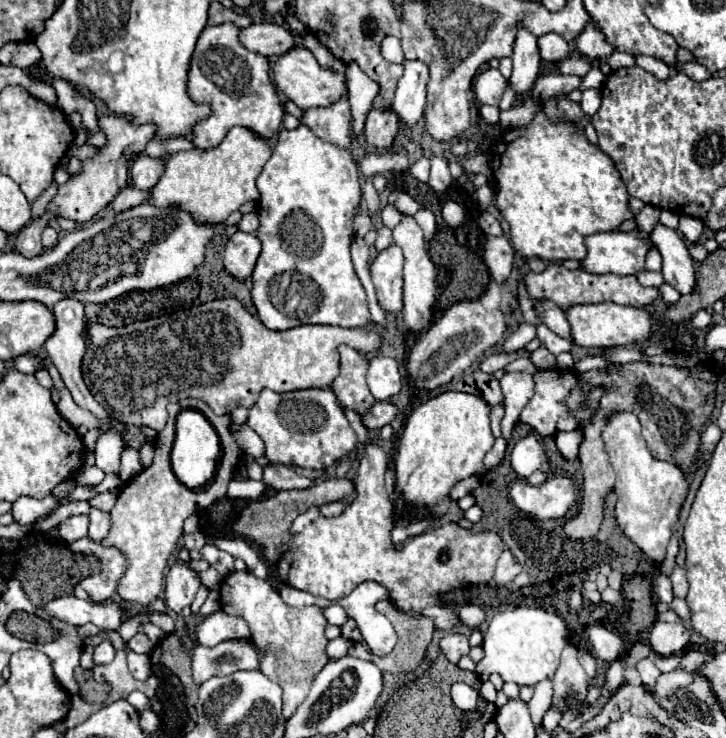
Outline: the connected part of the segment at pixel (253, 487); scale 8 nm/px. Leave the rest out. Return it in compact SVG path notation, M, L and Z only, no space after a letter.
M234 478L230 482L230 488L228 488L228 498L258 500L266 490L268 490L268 486L264 484L264 480L250 480L250 478L246 478L242 482L242 480Z

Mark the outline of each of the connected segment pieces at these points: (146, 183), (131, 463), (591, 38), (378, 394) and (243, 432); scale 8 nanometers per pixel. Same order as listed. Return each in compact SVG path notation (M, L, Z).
M140 156L130 164L130 176L132 176L132 186L138 190L150 190L154 184L160 180L164 172L164 164L158 158L148 158Z
M128 446L124 450L124 456L122 456L122 468L120 468L120 478L122 482L128 482L132 480L136 474L142 472L142 462L140 462L140 450L138 448L132 448Z
M588 22L578 36L578 50L584 56L610 56L614 52L614 46L606 40L596 22Z
M374 356L368 368L368 388L376 400L388 400L400 392L398 362L386 356Z
M234 424L232 432L234 432L240 448L244 450L244 454L254 456L254 458L264 456L264 442L262 442L262 438L252 428L248 428L248 424L242 424L242 426Z

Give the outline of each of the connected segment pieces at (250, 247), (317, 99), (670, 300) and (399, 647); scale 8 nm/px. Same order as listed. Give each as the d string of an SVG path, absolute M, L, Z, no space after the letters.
M236 230L236 234L228 240L224 250L224 268L230 276L244 282L246 278L252 276L258 254L260 254L260 240L254 234Z
M310 50L288 52L288 56L280 56L278 62L274 62L272 72L274 72L274 82L278 84L278 88L302 110L330 106L336 100L340 100L342 96L348 96L346 78L330 68L322 68Z
M662 284L660 286L660 296L662 296L662 300L664 300L664 304L676 304L678 300L680 300L680 294L670 286L670 284Z
M388 600L376 604L376 608L380 614L384 614L390 620L398 634L398 642L388 656L384 658L374 656L372 662L382 672L388 672L388 674L404 674L404 672L416 670L432 640L434 622L422 614L416 614L416 616L404 614Z

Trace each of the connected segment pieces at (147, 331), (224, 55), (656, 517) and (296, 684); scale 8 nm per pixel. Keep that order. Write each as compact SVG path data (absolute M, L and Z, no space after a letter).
M224 298L194 306L184 312L134 322L124 328L108 328L102 324L88 324L90 336L88 352L82 360L84 382L88 384L96 402L118 422L128 426L148 426L160 432L168 418L168 404L182 398L202 398L218 414L230 414L234 406L250 408L264 388L276 392L292 392L304 388L330 388L340 374L338 346L346 344L358 354L368 356L382 348L382 336L366 328L342 326L296 326L292 330L268 330L256 316L252 316L236 298Z
M224 22L218 26L206 26L198 38L190 72L188 72L188 94L196 102L212 104L212 116L196 124L192 132L192 142L206 150L214 148L224 140L224 132L234 126L246 126L264 138L272 138L278 132L282 118L286 114L284 104L276 92L270 78L268 56L246 50L238 40L240 28L236 24Z
M618 412L610 416L608 426L602 432L610 462L616 472L614 492L618 494L616 518L624 534L654 562L662 562L666 556L666 546L672 536L672 526L678 520L678 512L688 494L688 482L682 470L672 464L652 456L644 438L640 436L640 422L630 412Z
M230 572L222 580L220 588L222 612L230 616L240 616L252 628L252 638L260 646L260 672L272 682L278 682L284 690L284 718L290 718L296 708L306 700L316 674L330 662L326 654L328 638L324 634L328 620L324 608L304 606L290 608L270 586L270 582L256 578L250 572Z

